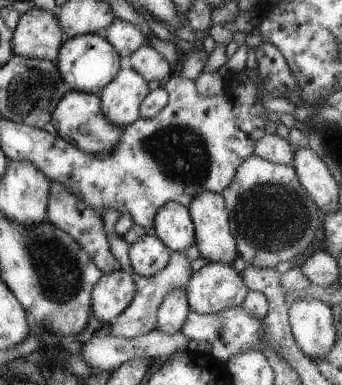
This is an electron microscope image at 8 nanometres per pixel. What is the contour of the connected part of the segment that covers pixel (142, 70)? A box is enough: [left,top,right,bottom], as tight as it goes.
[130,46,177,83]

